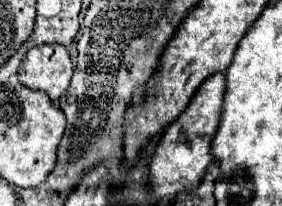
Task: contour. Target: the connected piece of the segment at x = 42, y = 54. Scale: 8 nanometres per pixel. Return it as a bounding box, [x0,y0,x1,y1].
[17,45,73,101]

